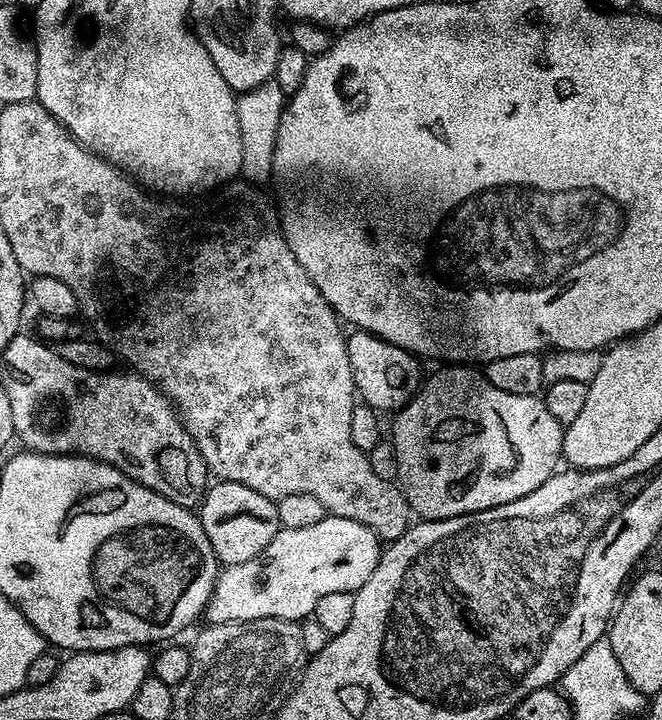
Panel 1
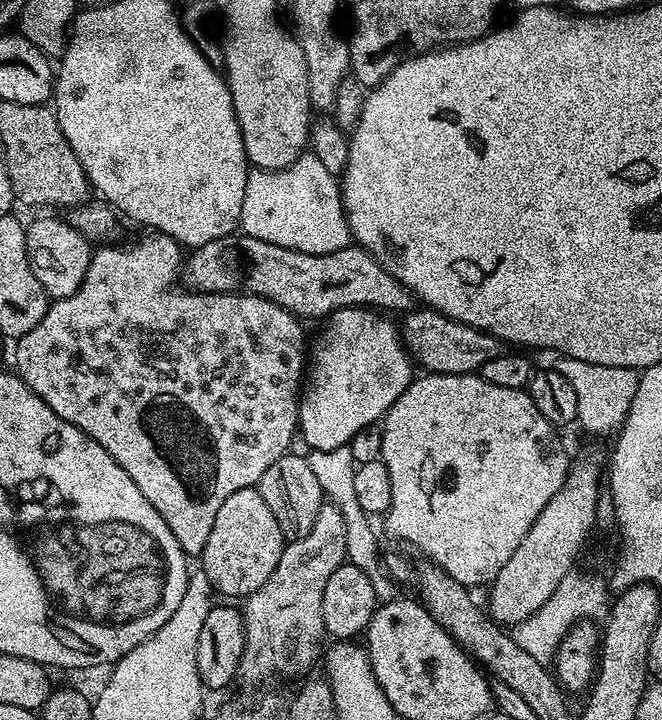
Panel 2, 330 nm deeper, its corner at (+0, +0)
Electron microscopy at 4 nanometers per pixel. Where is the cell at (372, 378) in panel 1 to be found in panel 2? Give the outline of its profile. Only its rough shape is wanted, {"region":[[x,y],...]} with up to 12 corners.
{"region":[[427,306],[402,320],[425,373],[479,373],[503,340]]}

